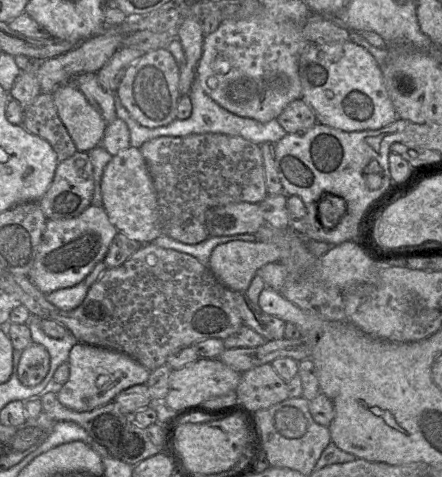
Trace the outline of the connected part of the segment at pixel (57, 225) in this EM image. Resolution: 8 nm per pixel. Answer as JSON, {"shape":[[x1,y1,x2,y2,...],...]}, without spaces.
{"shape":[[90,205,79,216,71,219,47,219,29,274,30,280,44,295,77,285,91,273,97,263,103,261,117,233,118,230,102,206]]}

